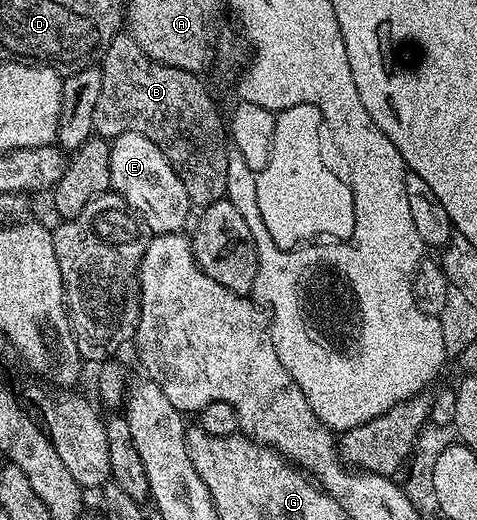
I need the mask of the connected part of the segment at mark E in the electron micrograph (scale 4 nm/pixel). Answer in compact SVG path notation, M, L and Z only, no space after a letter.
M124 132L121 136L112 137L109 153L112 191L119 193L128 202L150 233L162 236L181 232L184 224L190 223L191 205L187 190L163 150L159 150L151 138L138 132Z

